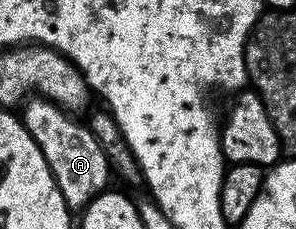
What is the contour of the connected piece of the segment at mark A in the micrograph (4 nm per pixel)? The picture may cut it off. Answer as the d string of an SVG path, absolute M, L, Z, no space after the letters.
M37 94L32 98L24 101L19 119L31 138L35 138L39 150L43 150L43 158L47 158L47 166L63 194L65 205L70 210L84 210L110 187L111 167L103 146L97 141L88 123L80 124L76 115L66 112L61 105L50 102L44 95Z

